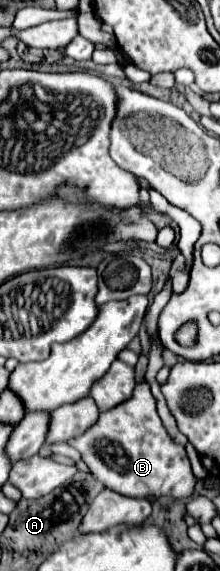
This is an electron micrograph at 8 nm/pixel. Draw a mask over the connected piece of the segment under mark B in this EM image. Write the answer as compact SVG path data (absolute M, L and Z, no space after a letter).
M145 381L137 383L131 399L101 413L93 427L89 427L83 435L69 439L67 443L81 453L81 459L87 463L89 471L105 487L119 491L121 495L147 499L163 495L185 499L193 495L197 477L191 471L185 447L169 439L157 415L151 389Z

